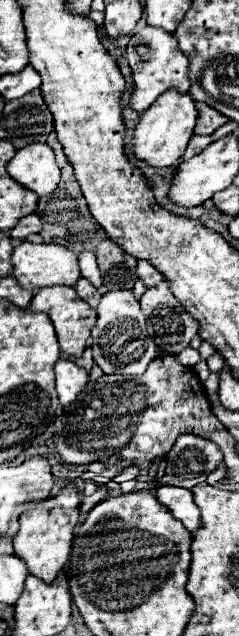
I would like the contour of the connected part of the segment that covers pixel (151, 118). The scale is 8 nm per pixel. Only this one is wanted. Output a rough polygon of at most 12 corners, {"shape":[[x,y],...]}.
{"shape":[[168,89],[140,115],[134,153],[176,165],[198,119],[190,93]]}

